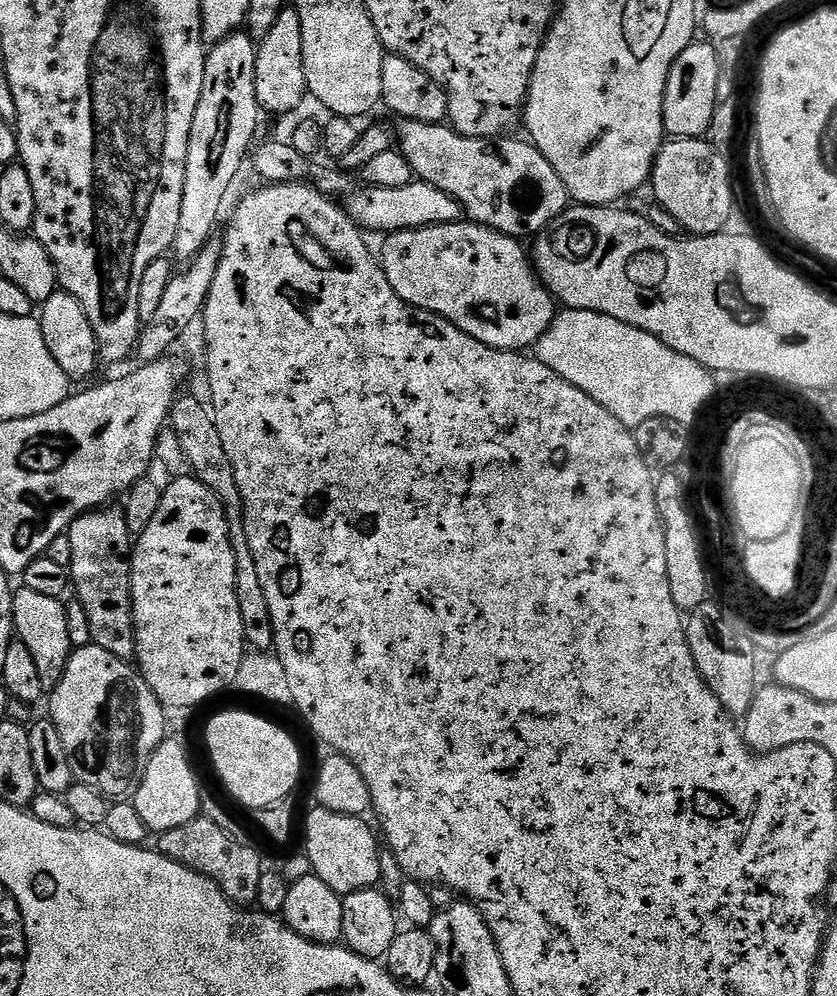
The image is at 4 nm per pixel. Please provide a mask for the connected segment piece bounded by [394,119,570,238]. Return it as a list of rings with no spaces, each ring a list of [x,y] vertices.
[[[397,119],[394,124],[396,133],[396,144],[398,150],[406,158],[406,162],[410,162],[413,177],[417,180],[425,180],[430,186],[438,186],[438,190],[442,190],[444,194],[450,194],[450,198],[454,198],[464,207],[464,216],[473,224],[481,224],[487,228],[492,228],[495,232],[501,232],[507,236],[515,236],[517,238],[535,237],[544,231],[552,221],[557,220],[559,216],[570,207],[570,197],[566,186],[562,182],[562,178],[558,178],[558,170],[554,170],[554,166],[550,166],[550,162],[546,162],[546,158],[538,151],[535,144],[524,140],[512,140],[513,138],[500,138],[493,142],[491,139],[479,140],[473,136],[461,136],[455,128],[447,123],[443,124],[427,124],[426,122],[418,122],[417,120]]]

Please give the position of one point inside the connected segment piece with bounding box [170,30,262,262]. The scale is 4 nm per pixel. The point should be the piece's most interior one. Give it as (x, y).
(228, 113)

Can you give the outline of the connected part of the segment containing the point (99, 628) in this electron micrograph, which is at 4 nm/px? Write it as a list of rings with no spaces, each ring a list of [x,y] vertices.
[[[116,506],[97,508],[76,520],[68,528],[70,538],[70,584],[76,588],[75,599],[86,610],[86,622],[90,622],[90,638],[92,643],[102,646],[102,650],[114,654],[114,658],[131,661],[136,654],[136,631],[132,617],[132,549],[134,537],[126,526],[123,511]]]

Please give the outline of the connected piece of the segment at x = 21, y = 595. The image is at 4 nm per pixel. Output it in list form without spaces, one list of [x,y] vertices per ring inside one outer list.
[[[23,586],[17,587],[12,597],[12,627],[15,635],[26,646],[26,650],[30,650],[38,666],[38,678],[42,678],[45,689],[55,688],[74,651],[70,642],[70,626],[65,601],[46,598],[46,594],[38,594]]]

